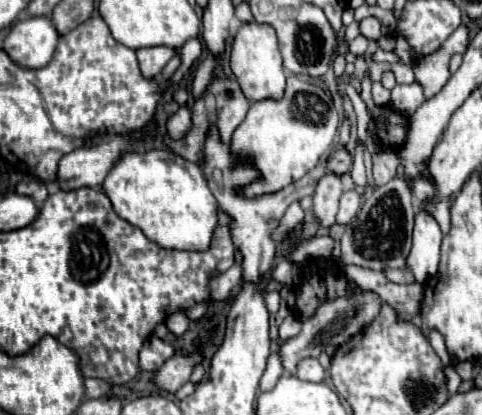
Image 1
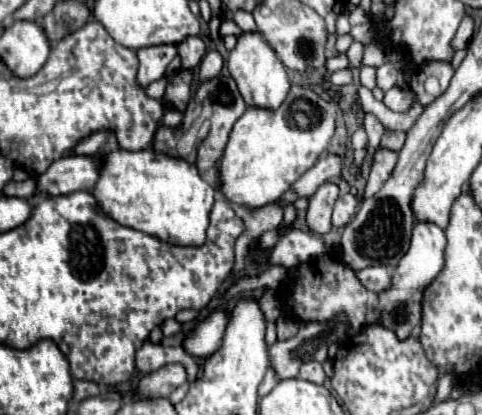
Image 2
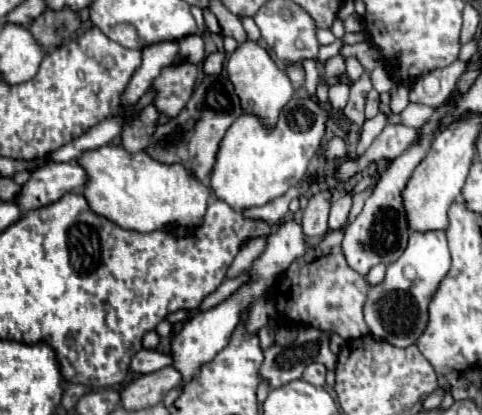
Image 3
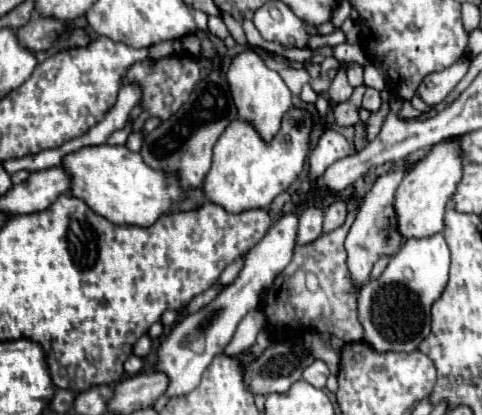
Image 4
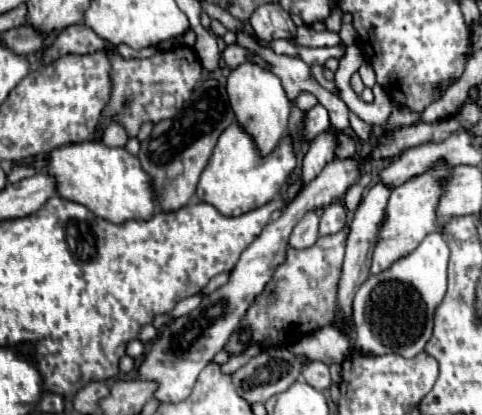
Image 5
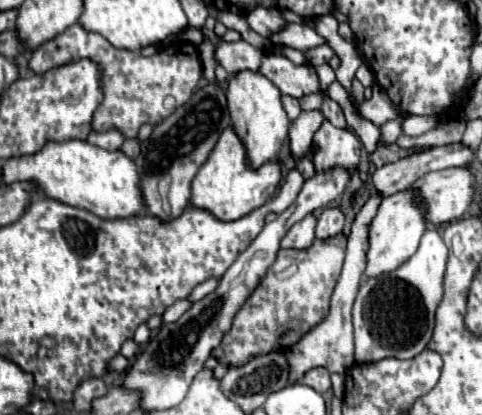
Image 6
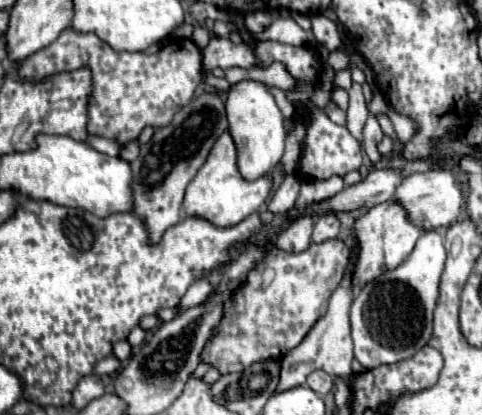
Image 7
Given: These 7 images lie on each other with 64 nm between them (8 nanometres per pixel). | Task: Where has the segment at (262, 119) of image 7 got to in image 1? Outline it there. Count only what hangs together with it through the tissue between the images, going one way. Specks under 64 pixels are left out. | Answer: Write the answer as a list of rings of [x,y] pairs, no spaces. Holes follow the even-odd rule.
[[[244,24],[240,26],[240,30],[236,32],[236,38],[232,42],[232,52],[230,52],[230,68],[244,92],[244,96],[250,102],[258,102],[258,100],[280,100],[284,96],[284,88],[286,88],[286,74],[284,74],[284,66],[282,66],[282,56],[276,44],[276,36],[272,32],[272,28],[262,26],[262,24]]]

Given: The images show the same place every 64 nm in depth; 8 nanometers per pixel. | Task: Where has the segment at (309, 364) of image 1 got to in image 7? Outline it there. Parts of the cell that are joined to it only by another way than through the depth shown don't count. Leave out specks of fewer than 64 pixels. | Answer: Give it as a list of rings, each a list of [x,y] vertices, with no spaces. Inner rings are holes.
[[[316,370],[316,372],[312,372],[312,374],[308,376],[306,384],[308,384],[316,394],[324,396],[324,394],[328,394],[328,392],[332,390],[332,386],[334,386],[334,378],[332,378],[330,374],[322,372],[322,370]]]

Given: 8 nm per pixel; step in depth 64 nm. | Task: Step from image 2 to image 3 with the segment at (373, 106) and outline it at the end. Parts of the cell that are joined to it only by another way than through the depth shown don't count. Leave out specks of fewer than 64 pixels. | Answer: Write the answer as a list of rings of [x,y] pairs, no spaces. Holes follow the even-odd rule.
[[[380,104],[380,110],[384,110],[384,112],[388,114],[388,122],[404,124],[404,126],[412,126],[412,128],[414,128],[414,126],[422,126],[424,122],[428,122],[438,108],[424,106],[424,104],[410,104],[410,106],[406,106],[406,110],[402,110],[398,116],[394,116],[388,106],[382,106],[382,104]]]

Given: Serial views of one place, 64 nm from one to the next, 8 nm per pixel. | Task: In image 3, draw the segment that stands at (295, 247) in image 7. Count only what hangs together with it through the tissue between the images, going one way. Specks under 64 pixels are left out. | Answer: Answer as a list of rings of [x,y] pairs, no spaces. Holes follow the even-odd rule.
[[[330,192],[316,194],[302,216],[302,232],[306,238],[324,236],[328,232],[328,210],[330,210]]]

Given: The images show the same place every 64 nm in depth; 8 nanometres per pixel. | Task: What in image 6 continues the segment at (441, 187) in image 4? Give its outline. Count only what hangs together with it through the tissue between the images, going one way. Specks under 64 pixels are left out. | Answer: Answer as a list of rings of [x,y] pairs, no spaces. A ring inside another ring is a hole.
[[[402,190],[402,192],[396,192],[394,196],[384,198],[378,206],[374,220],[368,226],[368,252],[366,252],[364,276],[372,278],[384,272],[396,270],[404,260],[408,260],[408,256],[416,252],[420,236],[424,234],[424,228],[426,228],[424,208],[418,196],[414,196],[410,190]]]

